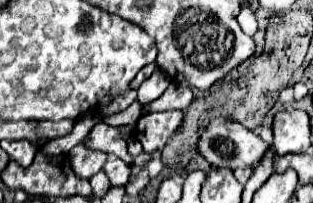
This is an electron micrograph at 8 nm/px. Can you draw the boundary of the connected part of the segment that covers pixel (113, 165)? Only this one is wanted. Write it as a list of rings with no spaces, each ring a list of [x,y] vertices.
[[[114,158],[114,160],[108,160],[106,166],[104,166],[108,178],[110,178],[110,184],[112,186],[124,186],[132,174],[132,166],[122,162],[120,158]]]

